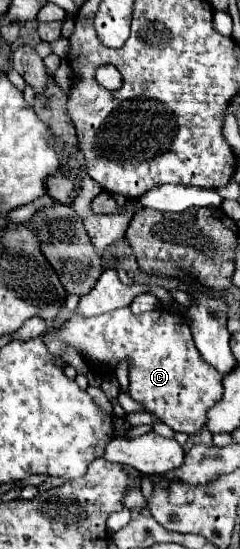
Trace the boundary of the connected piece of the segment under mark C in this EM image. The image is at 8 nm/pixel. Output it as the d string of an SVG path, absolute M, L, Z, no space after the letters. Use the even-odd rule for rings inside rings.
M129 308L93 318L75 316L67 320L61 330L51 328L43 340L63 366L61 352L69 346L75 346L81 356L93 364L117 366L121 360L129 358L129 396L175 432L193 434L201 430L205 426L207 410L221 400L221 374L201 358L187 320L165 308L141 316L135 316Z

